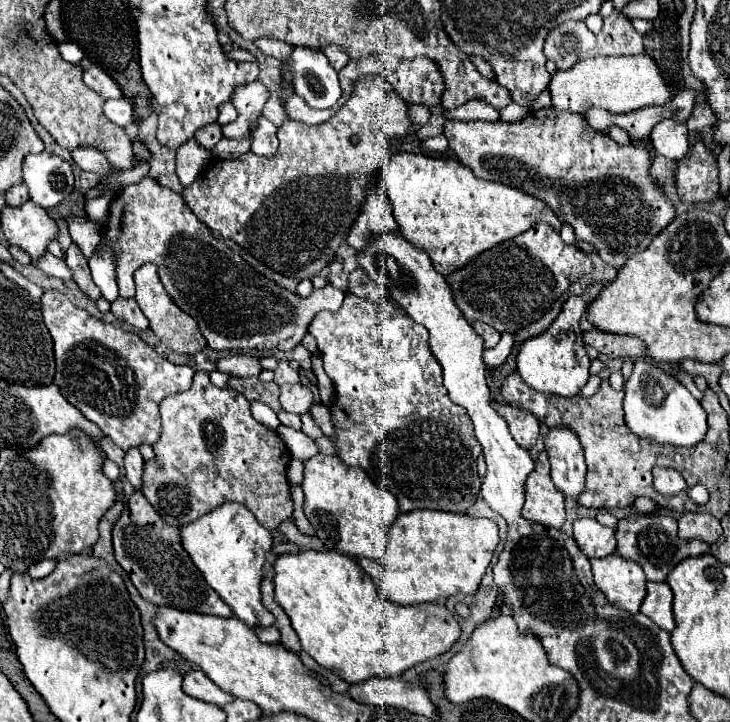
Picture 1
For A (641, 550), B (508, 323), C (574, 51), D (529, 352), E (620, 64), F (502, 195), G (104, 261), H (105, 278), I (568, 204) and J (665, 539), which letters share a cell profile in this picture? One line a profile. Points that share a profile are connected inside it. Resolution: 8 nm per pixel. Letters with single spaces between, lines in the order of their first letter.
A J
B
C
D
E
F
G H
I

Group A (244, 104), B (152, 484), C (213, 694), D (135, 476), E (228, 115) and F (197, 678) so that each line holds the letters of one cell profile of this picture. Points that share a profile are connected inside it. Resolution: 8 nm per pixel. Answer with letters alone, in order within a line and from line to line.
A
B
C F
D
E

